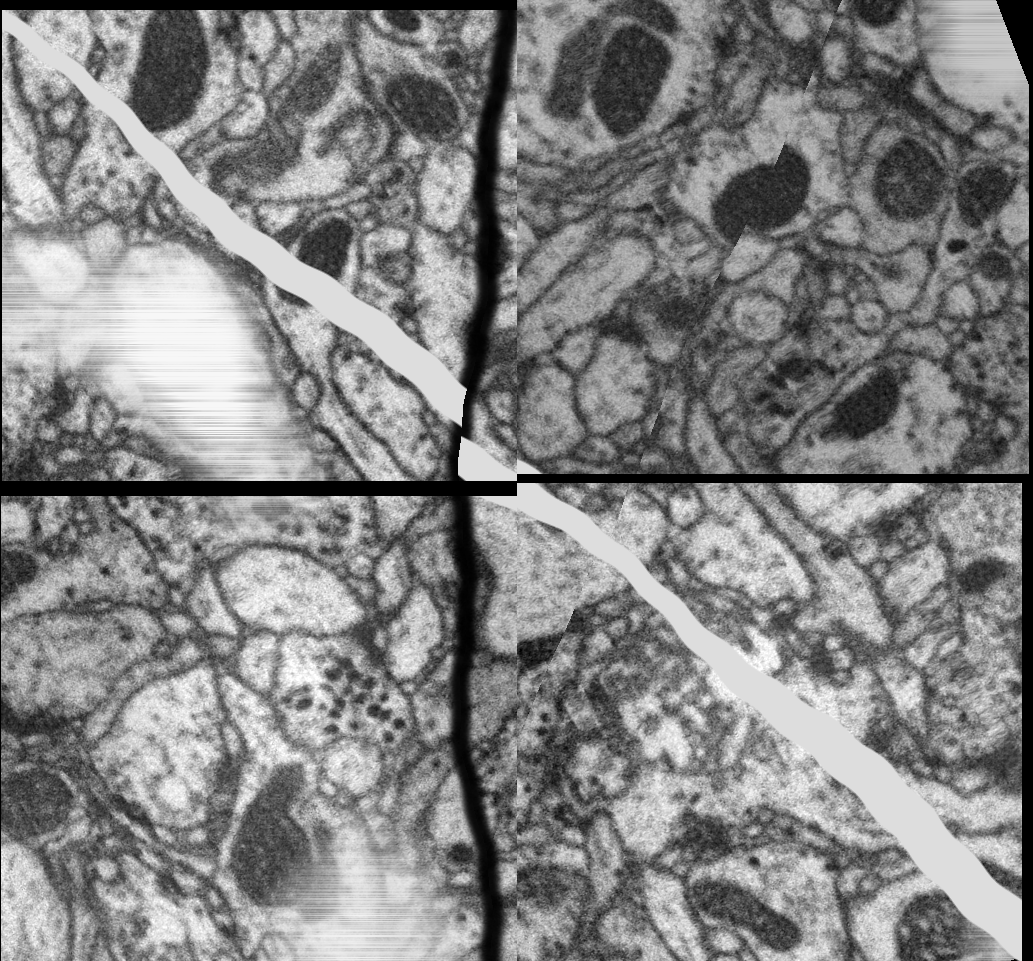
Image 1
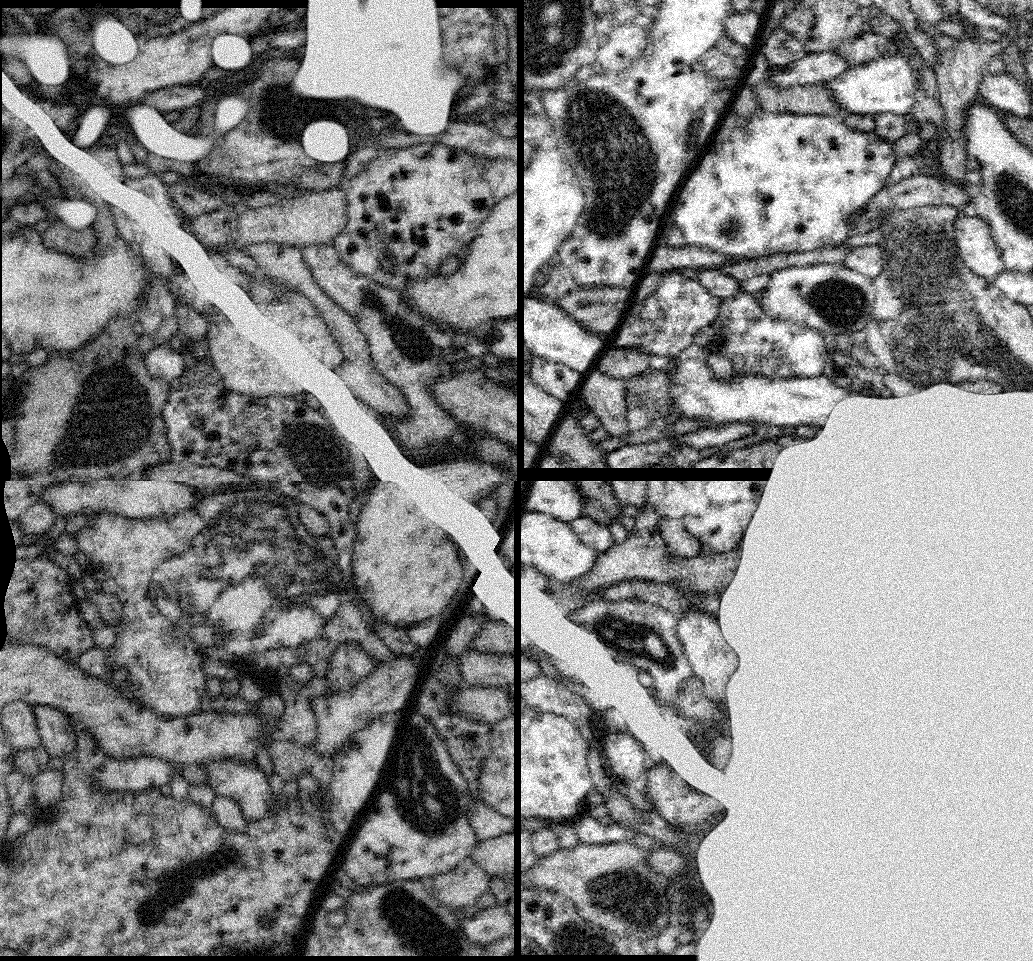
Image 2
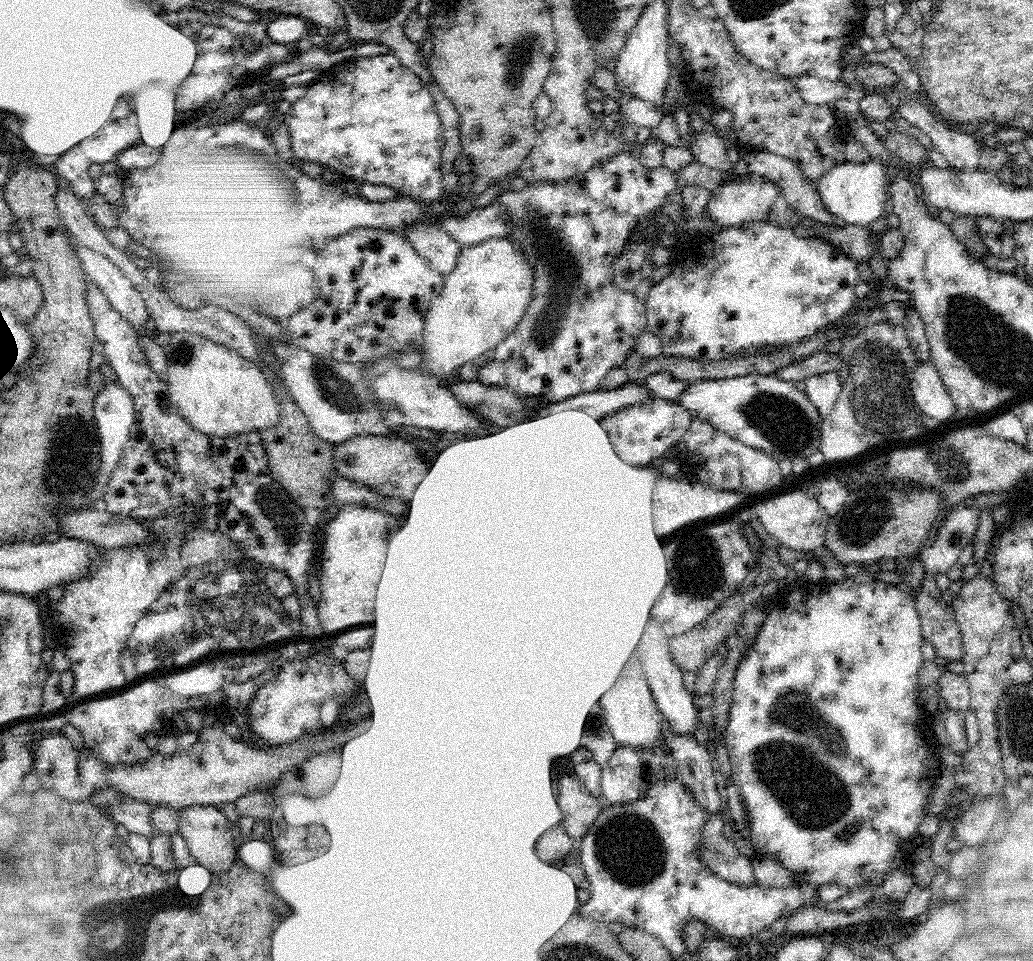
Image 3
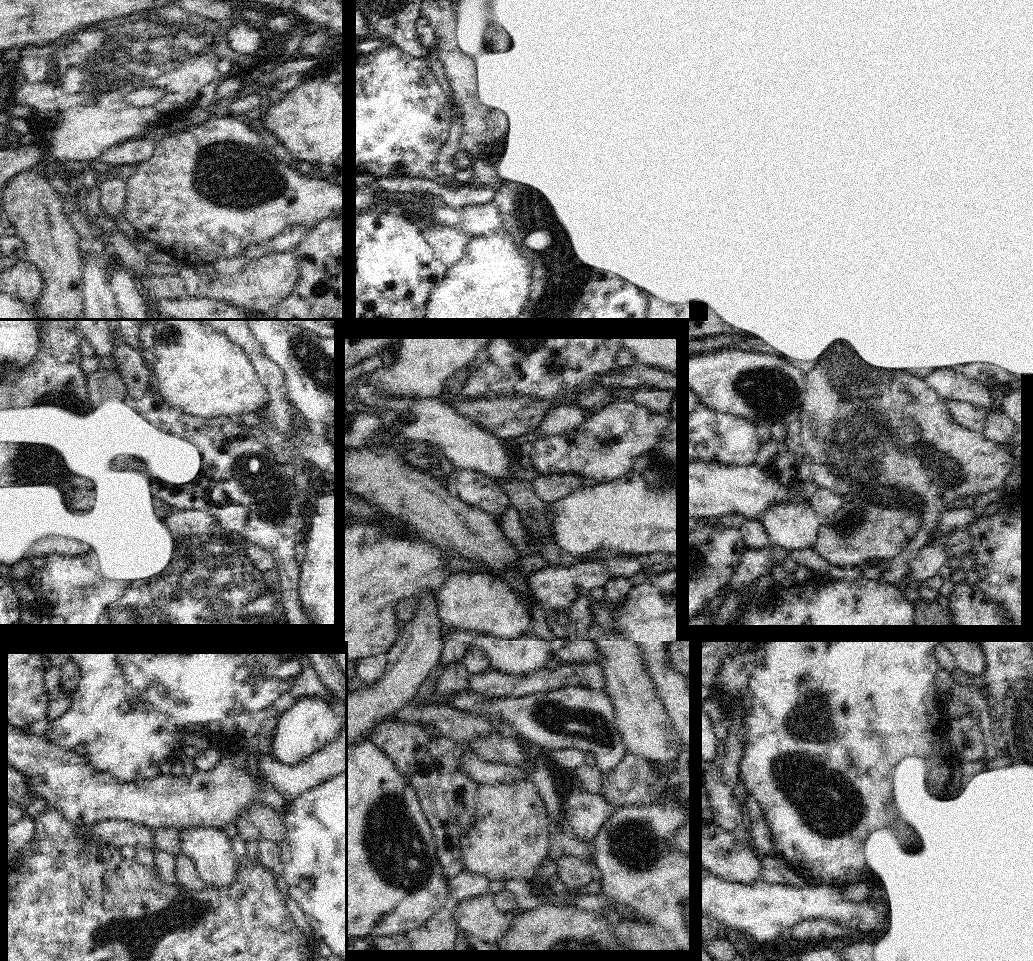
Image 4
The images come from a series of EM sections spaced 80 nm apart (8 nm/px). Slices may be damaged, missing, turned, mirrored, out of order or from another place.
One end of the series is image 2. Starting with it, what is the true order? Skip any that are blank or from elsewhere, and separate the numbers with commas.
2, 4, 3, 1

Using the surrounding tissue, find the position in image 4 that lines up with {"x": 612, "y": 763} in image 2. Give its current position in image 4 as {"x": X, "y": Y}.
{"x": 573, "y": 828}

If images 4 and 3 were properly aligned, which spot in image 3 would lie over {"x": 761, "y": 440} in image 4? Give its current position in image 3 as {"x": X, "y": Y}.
{"x": 780, "y": 476}

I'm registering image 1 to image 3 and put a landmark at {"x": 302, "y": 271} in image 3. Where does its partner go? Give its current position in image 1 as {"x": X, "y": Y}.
{"x": 336, "y": 770}

